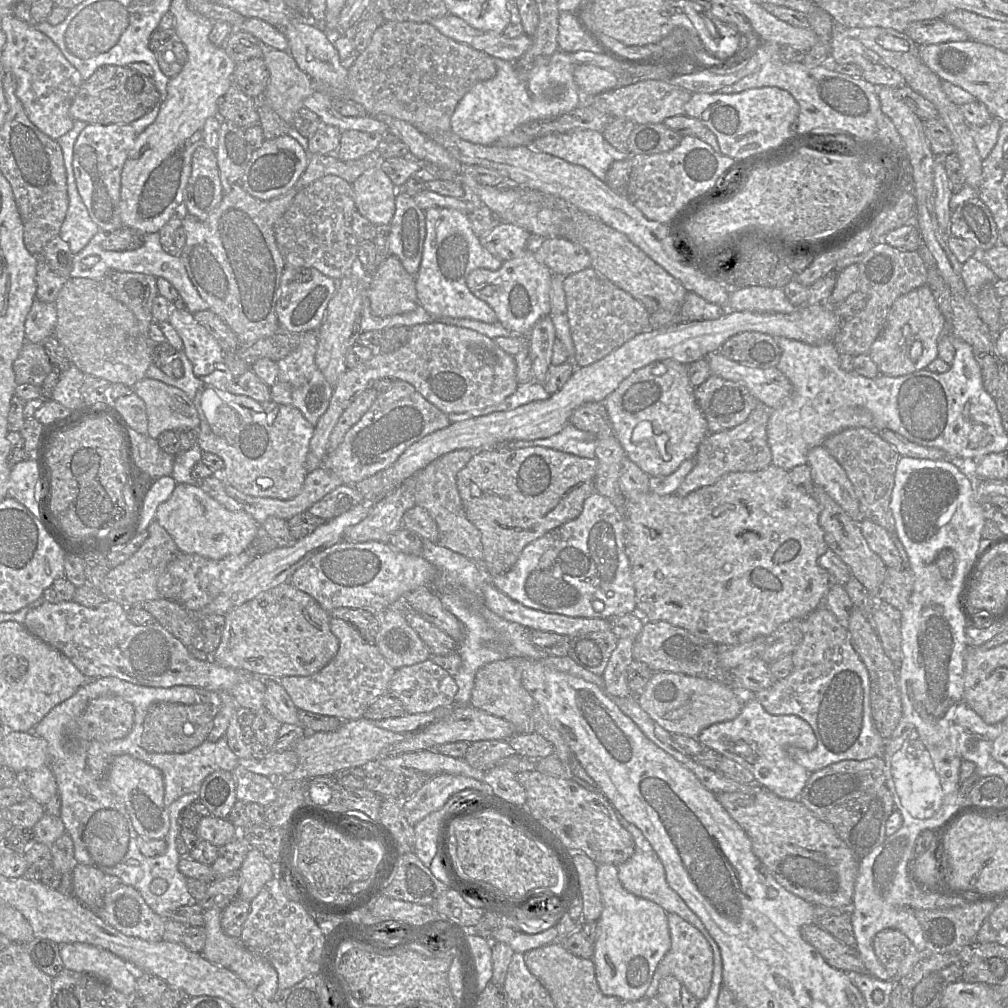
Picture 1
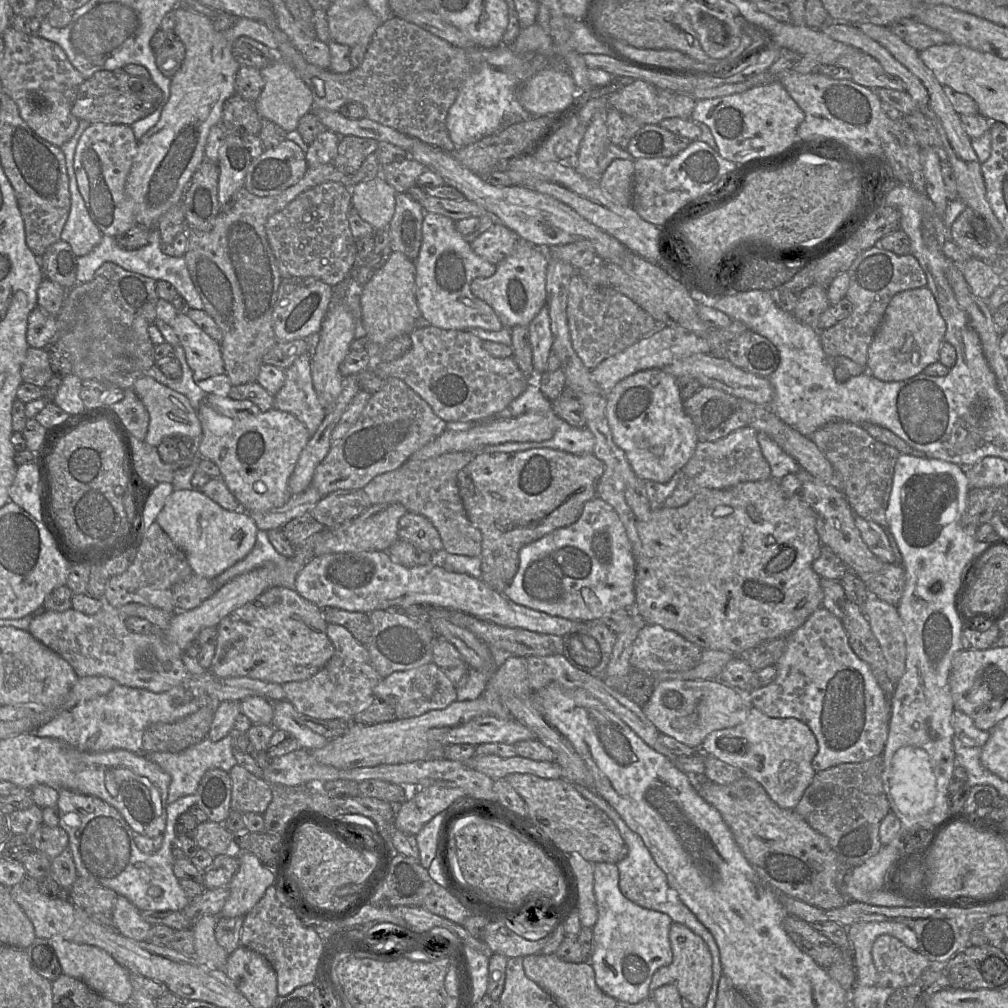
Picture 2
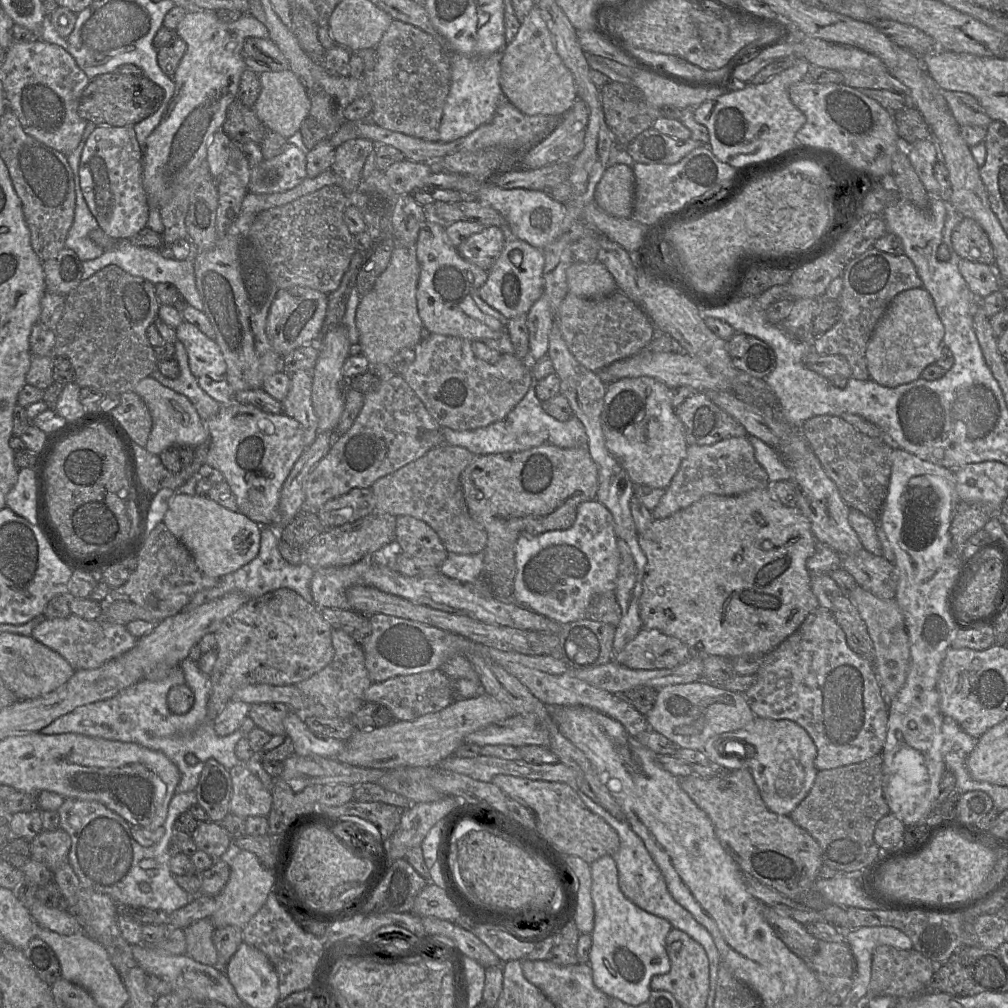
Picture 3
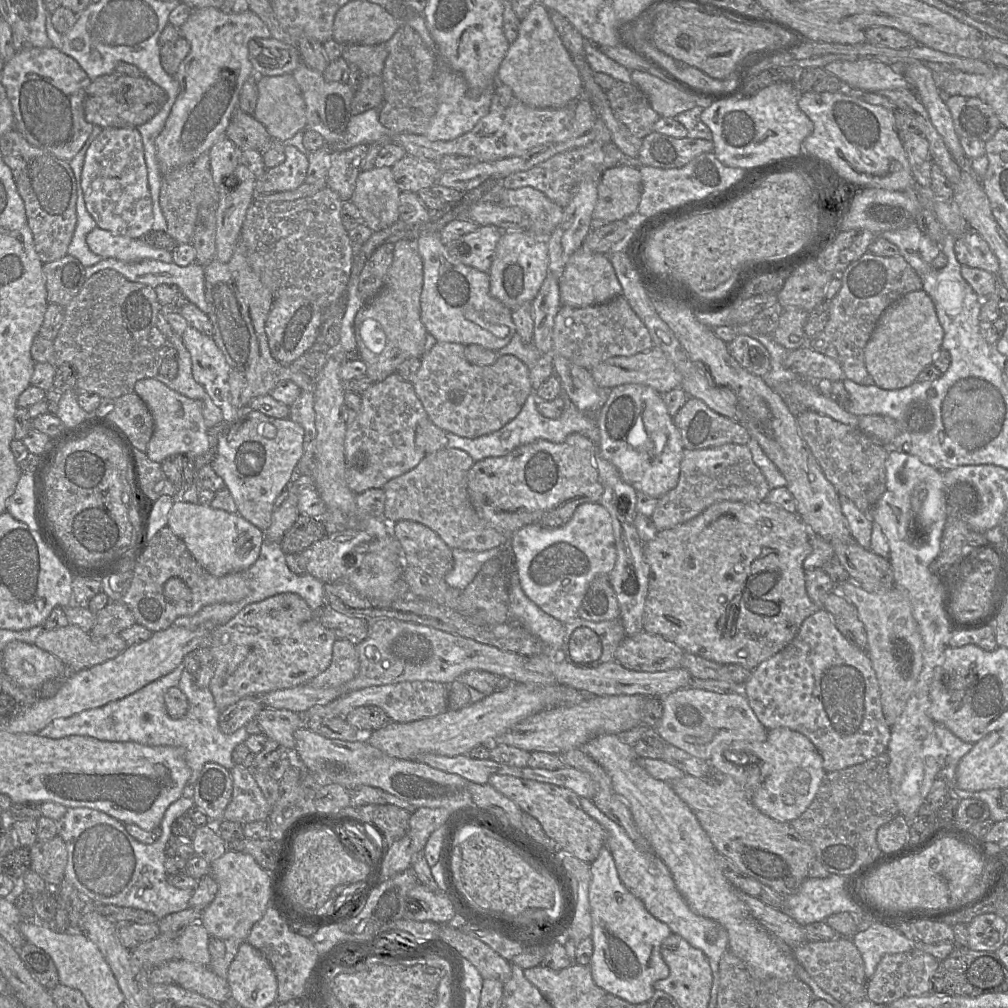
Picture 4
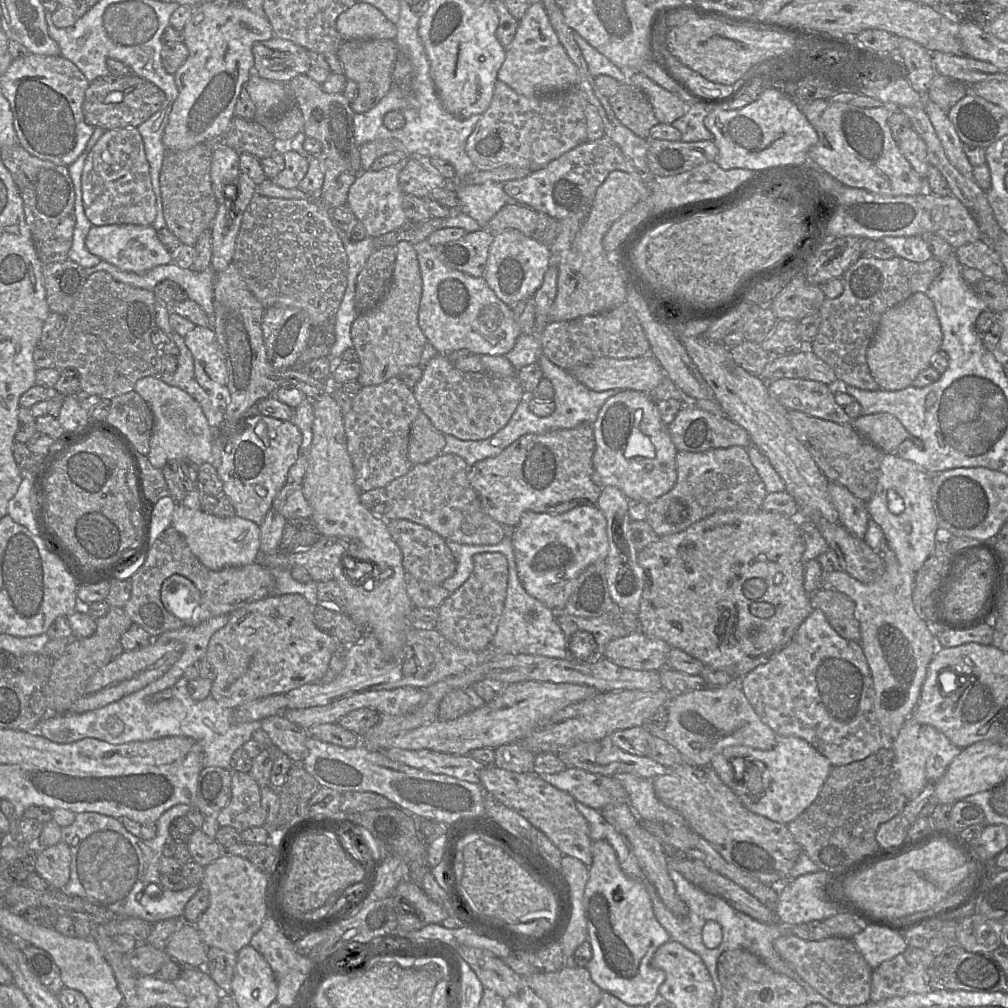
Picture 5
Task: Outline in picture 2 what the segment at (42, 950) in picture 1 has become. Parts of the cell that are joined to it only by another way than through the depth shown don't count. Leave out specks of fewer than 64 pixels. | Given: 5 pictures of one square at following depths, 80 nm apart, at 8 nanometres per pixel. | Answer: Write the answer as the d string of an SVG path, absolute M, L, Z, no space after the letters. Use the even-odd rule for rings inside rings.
M36 937L25 951L31 967L50 982L55 981L62 974L56 952L48 939Z

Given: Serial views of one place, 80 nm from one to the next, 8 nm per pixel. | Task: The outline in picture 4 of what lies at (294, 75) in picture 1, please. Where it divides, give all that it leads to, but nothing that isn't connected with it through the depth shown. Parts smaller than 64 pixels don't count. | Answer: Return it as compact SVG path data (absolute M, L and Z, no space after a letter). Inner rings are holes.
M255 74L253 76L258 85L258 100L253 116L264 125L272 139L284 143L299 131L307 129L306 104L292 74L280 76L259 76Z

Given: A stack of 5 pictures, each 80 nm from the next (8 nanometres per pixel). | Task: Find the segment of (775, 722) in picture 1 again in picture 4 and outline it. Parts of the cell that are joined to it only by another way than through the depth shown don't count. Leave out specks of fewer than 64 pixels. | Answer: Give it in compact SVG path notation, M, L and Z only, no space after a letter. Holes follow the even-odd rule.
M786 727L768 730L764 742L726 741L716 746L709 760L713 770L727 774L743 789L743 765L757 761L760 782L751 796L753 805L766 816L779 822L798 818L813 802L826 774L823 759L815 745L802 733Z

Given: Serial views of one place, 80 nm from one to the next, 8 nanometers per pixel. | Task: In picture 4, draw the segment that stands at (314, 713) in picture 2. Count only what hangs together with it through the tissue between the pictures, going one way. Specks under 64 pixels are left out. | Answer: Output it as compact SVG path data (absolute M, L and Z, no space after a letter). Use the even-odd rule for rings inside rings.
M337 638L329 667L308 682L313 687L328 688L342 685L355 677L359 670L357 645L344 638Z

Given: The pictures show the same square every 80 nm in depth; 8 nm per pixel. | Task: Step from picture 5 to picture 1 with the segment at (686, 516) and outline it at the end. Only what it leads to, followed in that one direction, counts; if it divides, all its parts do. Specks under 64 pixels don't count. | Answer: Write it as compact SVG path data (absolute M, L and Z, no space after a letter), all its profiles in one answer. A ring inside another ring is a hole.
M759 405L742 424L722 432L709 433L699 444L693 469L684 478L675 494L686 496L699 488L713 485L727 473L756 472L770 466L772 455L767 441L769 419L770 410Z

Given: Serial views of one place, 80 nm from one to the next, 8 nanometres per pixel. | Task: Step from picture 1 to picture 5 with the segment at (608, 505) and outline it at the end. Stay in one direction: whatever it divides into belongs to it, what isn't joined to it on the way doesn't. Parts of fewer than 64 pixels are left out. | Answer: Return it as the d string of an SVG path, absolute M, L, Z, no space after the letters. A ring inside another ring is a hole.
M580 505L558 515L527 511L521 516L518 525L510 530L510 538L518 576L524 589L556 613L563 611L580 573L594 562L606 561L609 550L607 521L597 505Z

